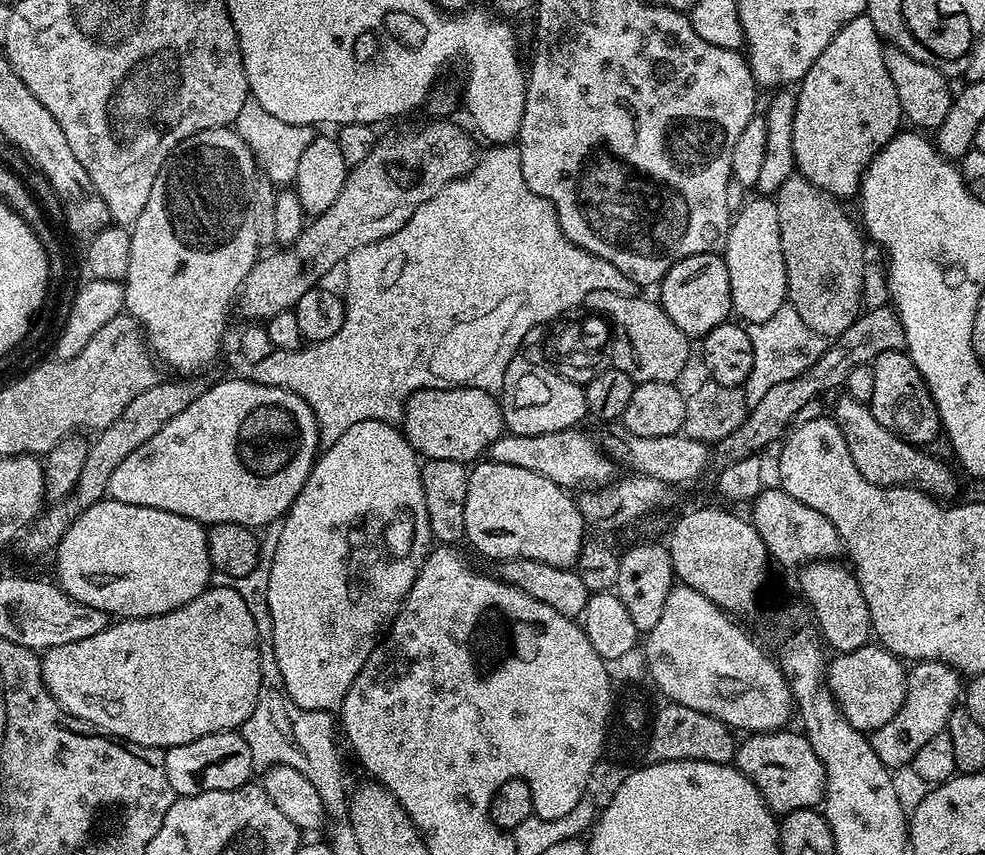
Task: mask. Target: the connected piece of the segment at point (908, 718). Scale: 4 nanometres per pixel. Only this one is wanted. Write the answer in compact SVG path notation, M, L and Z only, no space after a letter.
M937 660L913 663L906 672L904 701L898 714L894 714L886 726L878 726L870 733L874 754L878 754L885 768L897 770L903 764L904 767L911 765L914 754L922 750L924 743L930 742L934 734L947 729L950 714L957 708L961 696L962 676L955 668Z

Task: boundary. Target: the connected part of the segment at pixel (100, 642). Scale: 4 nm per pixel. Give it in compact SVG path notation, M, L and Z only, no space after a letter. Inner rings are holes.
M209 586L198 598L186 602L178 610L170 610L161 616L138 616L135 618L120 618L115 622L109 623L102 634L94 634L94 638L82 638L82 642L66 642L60 646L54 646L43 653L40 665L42 666L42 678L45 686L50 690L50 694L61 704L72 716L82 718L90 722L93 728L128 744L141 744L151 748L167 750L185 744L194 742L203 736L209 736L215 732L231 732L239 729L251 716L251 712L258 702L260 686L260 636L258 626L254 620L254 614L250 606L245 602L241 594L233 588L216 588ZM224 696L241 696L240 704L228 704Z

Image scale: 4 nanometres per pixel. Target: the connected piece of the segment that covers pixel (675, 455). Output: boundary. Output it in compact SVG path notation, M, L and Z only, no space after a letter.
M612 422L607 425L602 439L602 447L611 458L613 465L620 464L624 470L631 470L633 473L658 478L670 486L684 484L687 480L696 480L704 472L708 460L710 464L709 445L702 443L683 434L675 436L663 436L662 438L642 438L630 430L626 430L623 422Z

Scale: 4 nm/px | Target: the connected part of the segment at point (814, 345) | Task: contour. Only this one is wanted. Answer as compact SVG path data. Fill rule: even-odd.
M789 304L777 312L771 321L749 325L747 329L754 351L754 364L747 382L742 386L749 411L757 408L759 402L762 402L763 395L771 387L802 375L817 362L827 348L825 337L810 330Z

